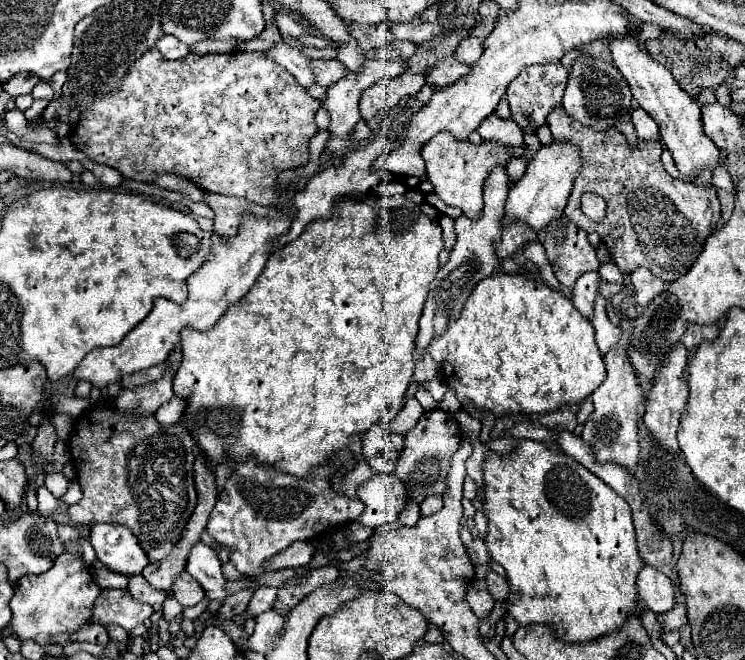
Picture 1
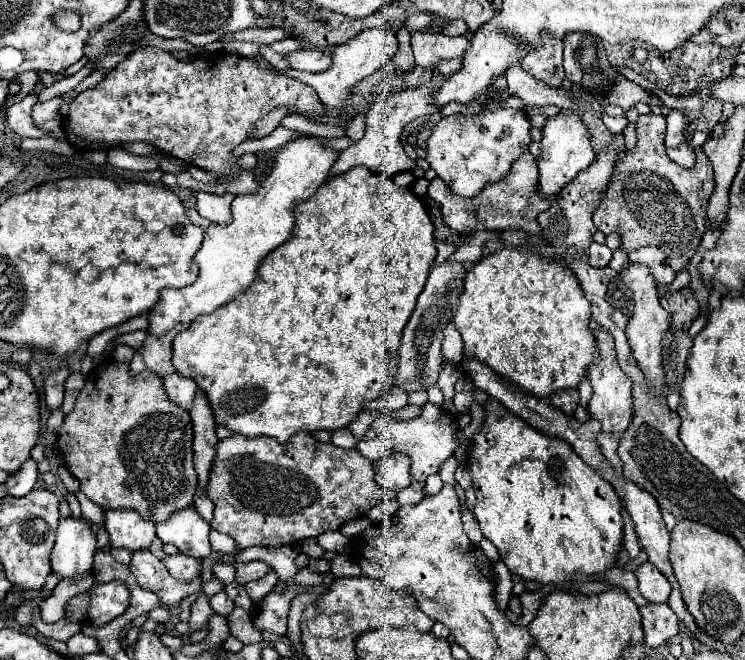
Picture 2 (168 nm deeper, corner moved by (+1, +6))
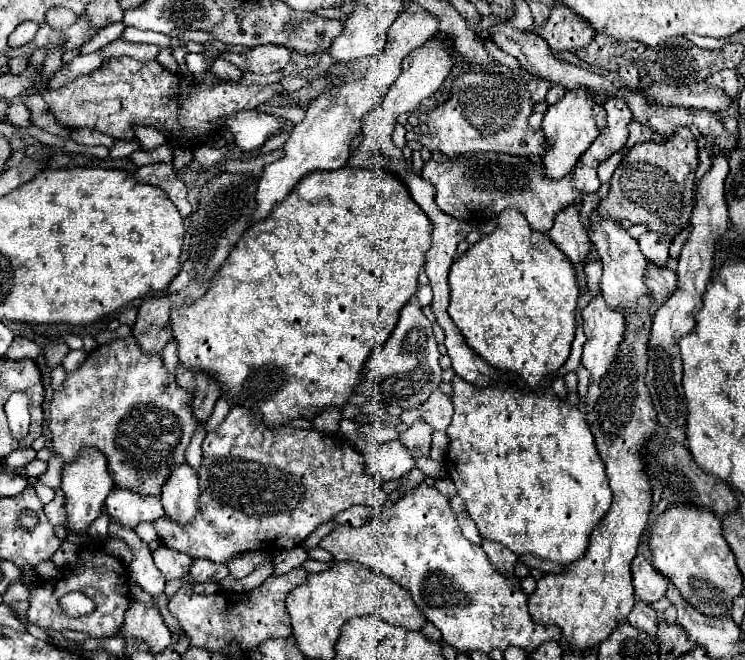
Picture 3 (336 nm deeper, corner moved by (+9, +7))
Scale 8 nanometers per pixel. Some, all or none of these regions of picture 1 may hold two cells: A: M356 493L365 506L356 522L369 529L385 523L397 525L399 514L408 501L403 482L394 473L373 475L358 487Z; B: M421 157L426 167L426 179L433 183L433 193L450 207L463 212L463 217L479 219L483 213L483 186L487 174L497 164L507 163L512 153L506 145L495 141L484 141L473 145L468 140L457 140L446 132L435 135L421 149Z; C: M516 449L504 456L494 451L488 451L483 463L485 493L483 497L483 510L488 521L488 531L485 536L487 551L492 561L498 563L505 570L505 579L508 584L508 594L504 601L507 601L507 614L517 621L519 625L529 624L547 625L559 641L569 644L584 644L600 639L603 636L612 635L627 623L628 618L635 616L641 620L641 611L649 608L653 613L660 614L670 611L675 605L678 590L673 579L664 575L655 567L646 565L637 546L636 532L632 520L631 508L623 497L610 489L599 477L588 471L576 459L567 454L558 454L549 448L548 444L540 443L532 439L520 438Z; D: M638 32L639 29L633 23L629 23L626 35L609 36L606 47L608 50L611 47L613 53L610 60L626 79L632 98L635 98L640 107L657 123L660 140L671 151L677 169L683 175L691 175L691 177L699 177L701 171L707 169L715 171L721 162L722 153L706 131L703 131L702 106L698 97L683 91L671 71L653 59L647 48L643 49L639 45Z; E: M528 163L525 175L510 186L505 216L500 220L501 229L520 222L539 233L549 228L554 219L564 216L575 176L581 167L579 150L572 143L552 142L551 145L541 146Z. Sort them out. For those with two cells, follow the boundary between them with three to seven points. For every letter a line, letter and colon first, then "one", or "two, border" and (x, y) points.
A: one
B: one
C: two, border (645, 563), (636, 576), (636, 589), (640, 601), (645, 606)
D: one
E: one

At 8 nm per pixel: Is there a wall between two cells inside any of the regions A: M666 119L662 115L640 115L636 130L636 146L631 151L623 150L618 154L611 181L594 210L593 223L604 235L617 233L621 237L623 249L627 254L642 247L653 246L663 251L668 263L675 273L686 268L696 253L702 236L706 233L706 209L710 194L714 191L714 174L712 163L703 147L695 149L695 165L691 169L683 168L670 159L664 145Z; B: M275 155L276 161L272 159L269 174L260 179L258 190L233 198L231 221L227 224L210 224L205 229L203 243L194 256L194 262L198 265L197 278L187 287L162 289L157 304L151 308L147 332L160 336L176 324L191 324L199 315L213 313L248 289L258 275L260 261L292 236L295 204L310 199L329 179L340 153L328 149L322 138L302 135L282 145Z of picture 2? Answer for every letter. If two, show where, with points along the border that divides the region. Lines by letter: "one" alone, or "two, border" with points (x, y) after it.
A: one
B: one

